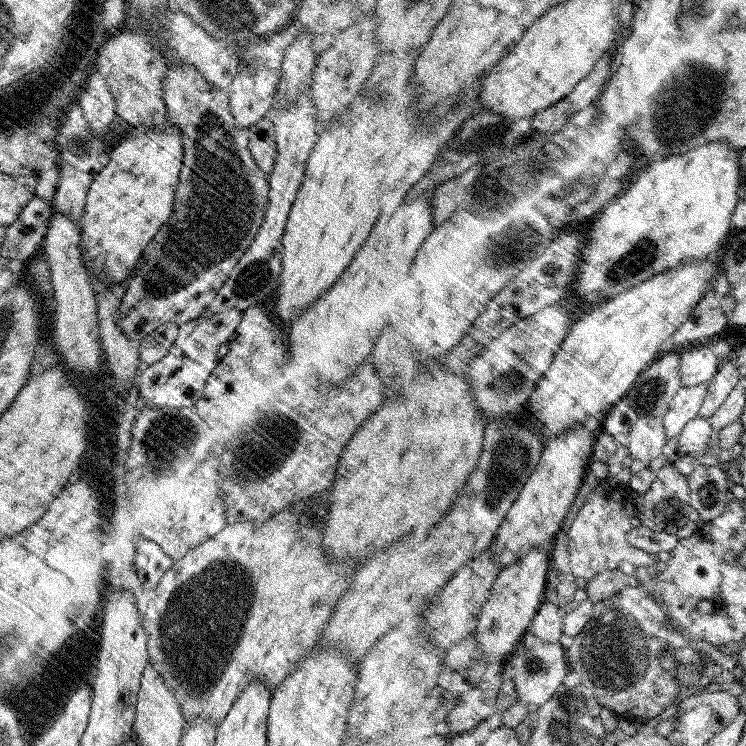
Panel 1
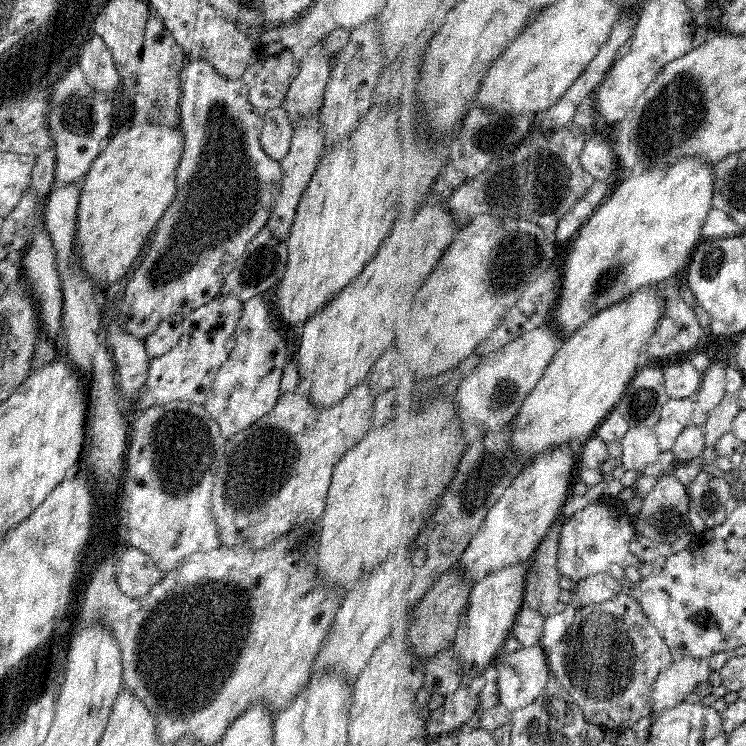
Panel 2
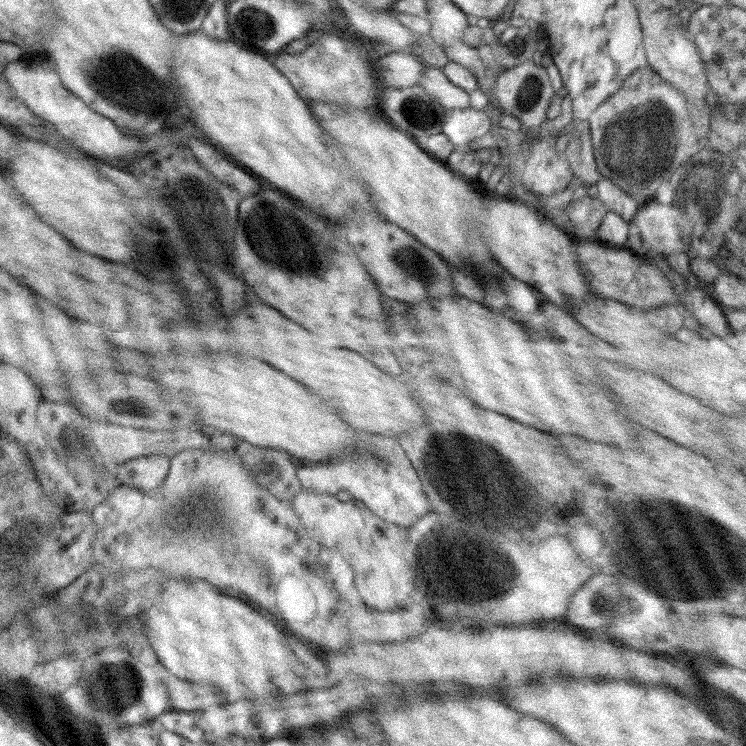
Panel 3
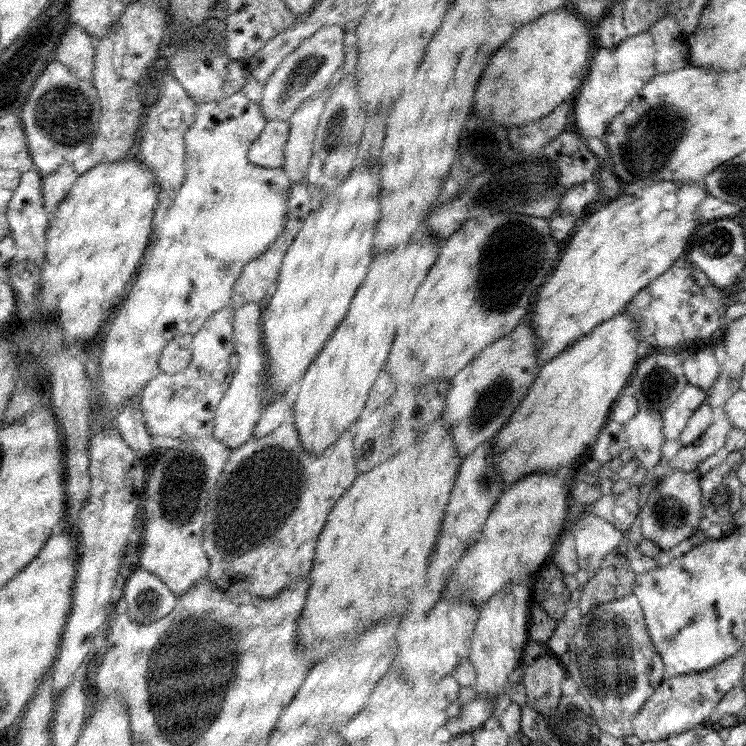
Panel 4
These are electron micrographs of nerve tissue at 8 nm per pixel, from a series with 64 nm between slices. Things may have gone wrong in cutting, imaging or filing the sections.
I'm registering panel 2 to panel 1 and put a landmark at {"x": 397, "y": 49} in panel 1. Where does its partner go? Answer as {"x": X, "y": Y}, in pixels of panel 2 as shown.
{"x": 408, "y": 40}

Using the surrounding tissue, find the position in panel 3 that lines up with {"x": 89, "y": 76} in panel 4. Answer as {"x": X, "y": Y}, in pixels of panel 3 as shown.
{"x": 73, "y": 665}

